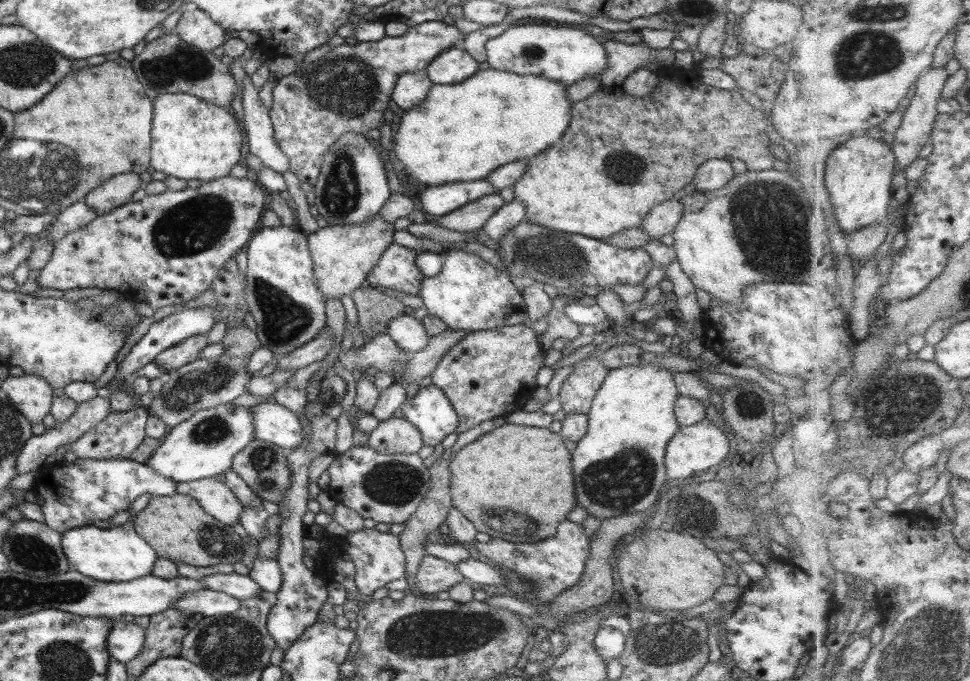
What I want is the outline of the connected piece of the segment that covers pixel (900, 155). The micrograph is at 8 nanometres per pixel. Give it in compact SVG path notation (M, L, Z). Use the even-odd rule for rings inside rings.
M945 67L929 69L916 83L915 95L911 98L903 116L902 125L894 133L894 150L896 156L896 168L911 166L917 157L921 156L924 146L927 146L931 133L939 116L939 99L942 97L944 86L950 78Z

